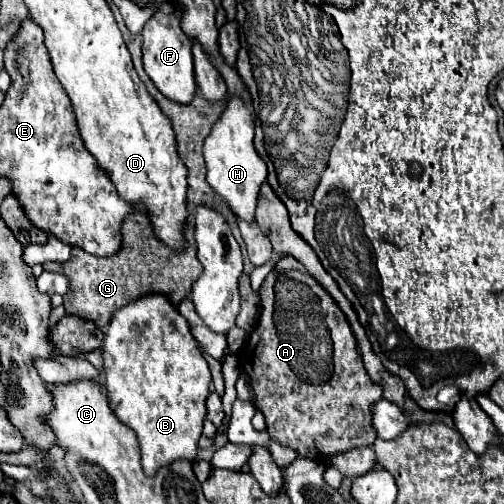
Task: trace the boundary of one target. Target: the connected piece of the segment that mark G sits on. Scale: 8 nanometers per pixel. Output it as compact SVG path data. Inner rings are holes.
M134 211L122 225L124 245L118 255L96 257L80 247L72 247L72 257L66 263L44 263L44 271L58 271L68 275L72 287L64 295L64 307L68 315L96 323L98 329L106 329L112 313L130 301L160 293L172 299L172 305L178 307L182 299L188 297L192 283L202 275L202 263L196 257L196 239L194 225L188 223L184 231L184 247L174 251L154 235L154 227L148 211Z

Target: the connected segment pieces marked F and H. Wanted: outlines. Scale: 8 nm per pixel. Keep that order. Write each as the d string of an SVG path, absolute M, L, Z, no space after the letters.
M162 3L158 11L146 21L142 29L142 59L148 77L160 89L162 95L176 103L188 103L196 93L194 67L192 67L192 41L180 27L182 7L178 3Z
M230 97L222 115L214 121L210 135L204 141L204 159L206 159L206 181L210 187L222 195L222 199L232 207L234 215L244 221L254 219L258 187L266 181L266 163L258 157L254 145L254 123L250 105L246 105L240 97Z

